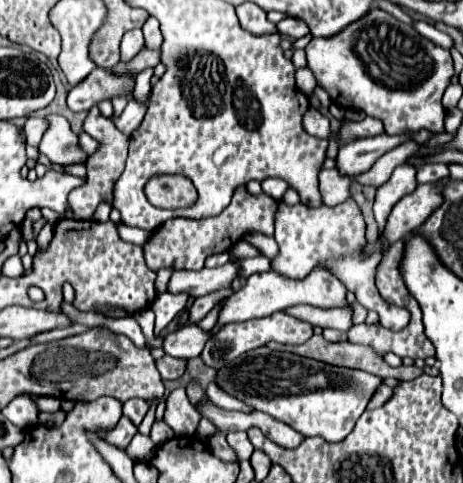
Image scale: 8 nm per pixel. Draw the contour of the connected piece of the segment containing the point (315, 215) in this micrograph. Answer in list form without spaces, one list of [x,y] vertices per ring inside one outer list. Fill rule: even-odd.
[[[348,199],[334,207],[322,205],[316,209],[306,207],[302,203],[294,207],[280,203],[280,211],[276,213],[276,233],[274,233],[274,239],[280,247],[280,255],[272,259],[272,269],[292,279],[302,279],[304,275],[308,275],[308,271],[312,271],[314,265],[324,263],[346,285],[346,289],[356,295],[360,305],[380,315],[380,323],[384,327],[392,331],[404,329],[410,323],[410,313],[402,307],[384,303],[374,285],[374,271],[376,271],[376,263],[380,261],[380,255],[364,255],[360,245],[344,249],[344,227],[366,227],[362,211],[358,209],[354,199]]]

